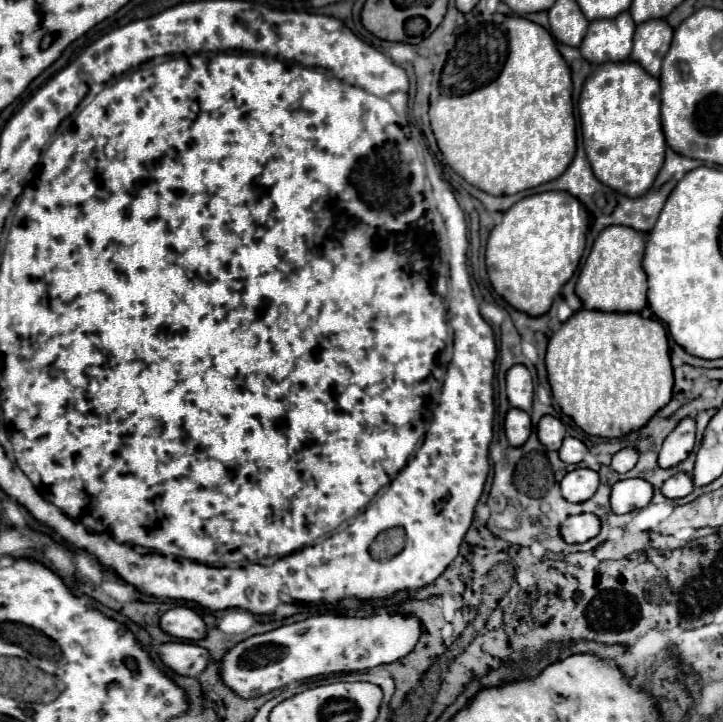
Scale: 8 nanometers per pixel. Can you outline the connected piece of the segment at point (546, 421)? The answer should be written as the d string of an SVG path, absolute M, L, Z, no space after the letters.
M542 417L538 427L536 427L536 433L538 433L538 441L546 447L546 449L552 449L552 451L558 451L560 445L562 445L562 439L566 435L564 431L564 425L560 423L560 419L556 417Z

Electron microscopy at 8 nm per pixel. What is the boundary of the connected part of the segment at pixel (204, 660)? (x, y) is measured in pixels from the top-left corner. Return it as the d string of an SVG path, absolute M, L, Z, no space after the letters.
M164 643L158 655L166 667L184 677L198 677L208 665L208 651L196 643Z

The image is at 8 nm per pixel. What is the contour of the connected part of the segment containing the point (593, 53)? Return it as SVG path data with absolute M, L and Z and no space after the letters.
M620 13L614 19L592 21L588 33L580 45L580 53L588 63L620 63L630 57L632 37L636 25L628 13Z

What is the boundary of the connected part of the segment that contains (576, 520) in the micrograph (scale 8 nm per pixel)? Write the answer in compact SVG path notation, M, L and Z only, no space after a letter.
M592 513L568 517L560 525L560 537L570 545L572 543L586 543L588 539L596 537L598 531L600 531L600 521L598 521L598 517L592 517Z

